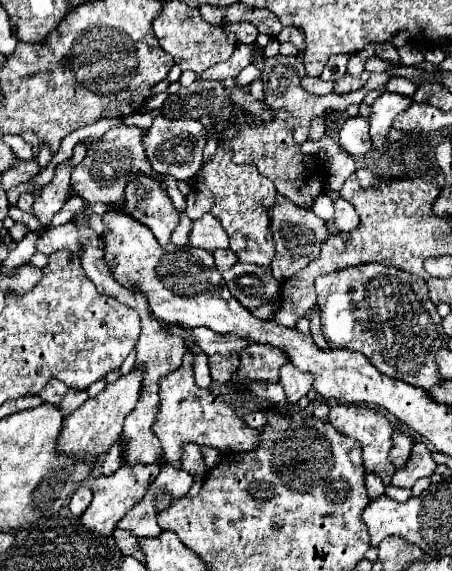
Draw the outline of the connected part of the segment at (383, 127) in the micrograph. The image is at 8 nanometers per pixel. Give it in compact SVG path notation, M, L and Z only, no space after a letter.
M384 93L374 101L372 115L368 119L374 149L386 151L390 147L388 131L392 129L392 121L396 119L396 115L406 111L412 103L414 103L414 97L406 97L400 93Z

